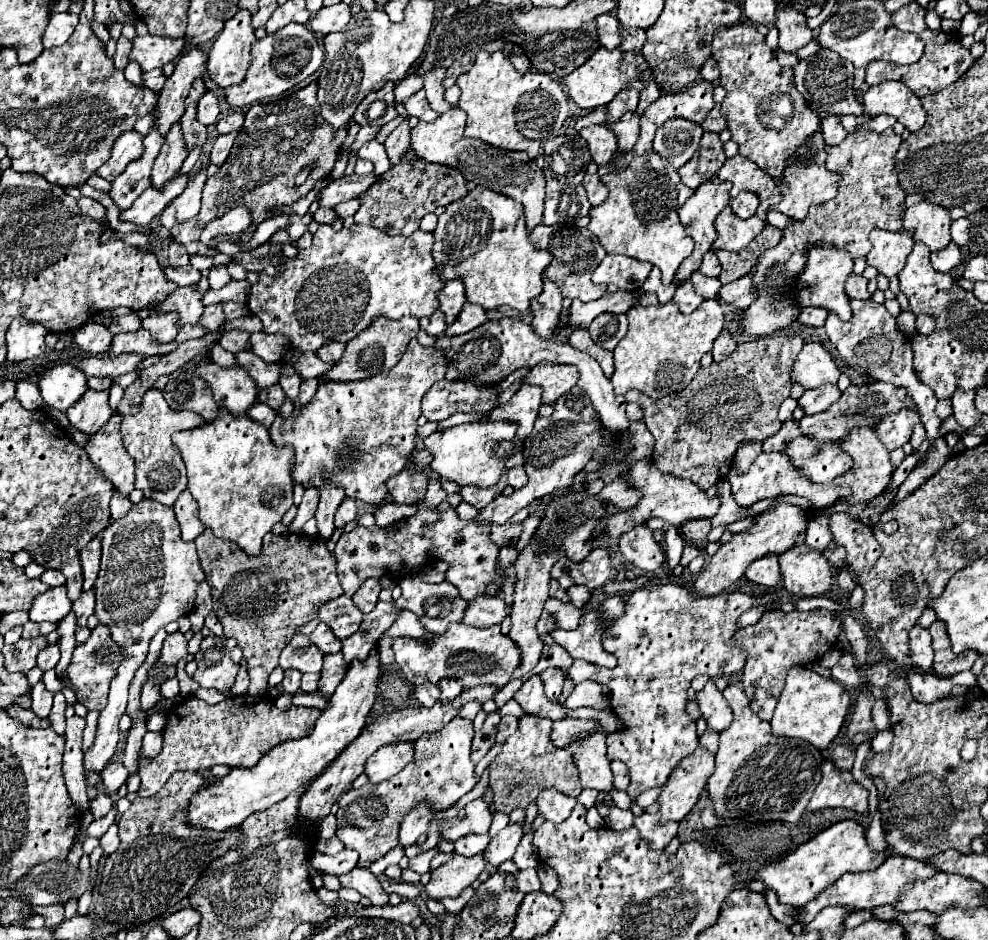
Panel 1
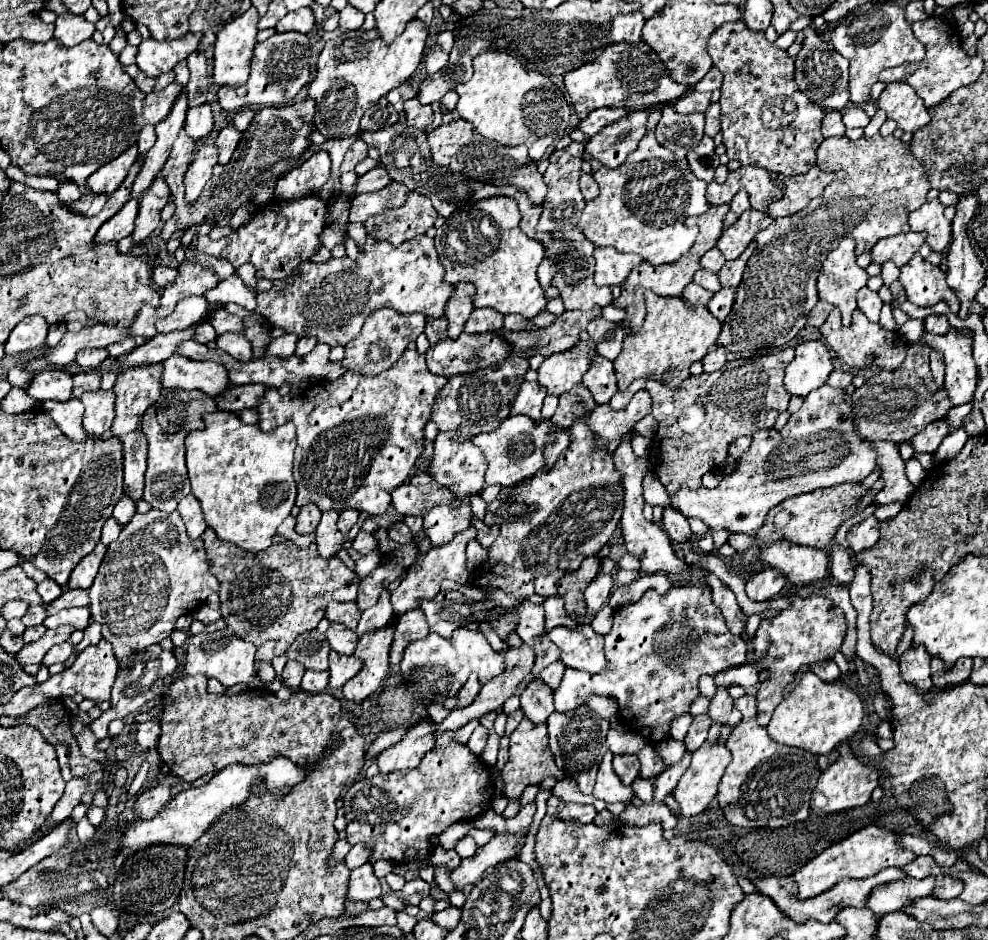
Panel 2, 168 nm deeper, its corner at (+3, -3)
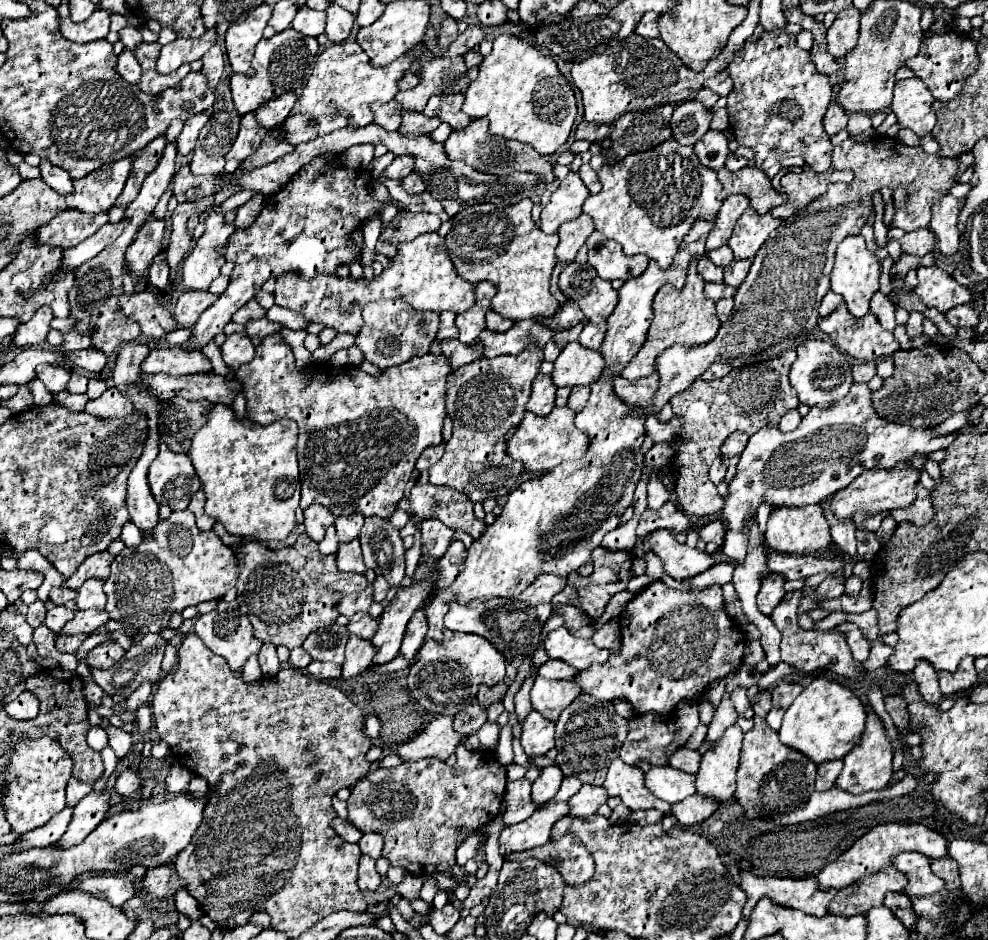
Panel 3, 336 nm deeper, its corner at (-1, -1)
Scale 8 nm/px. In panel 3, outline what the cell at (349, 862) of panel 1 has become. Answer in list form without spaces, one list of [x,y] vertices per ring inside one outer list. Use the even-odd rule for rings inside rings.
[[[370,832],[370,834],[364,834],[358,842],[362,854],[378,860],[382,856],[382,836],[378,832]]]

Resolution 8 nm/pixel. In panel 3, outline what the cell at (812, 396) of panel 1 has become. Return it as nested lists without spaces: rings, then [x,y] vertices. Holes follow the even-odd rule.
[[[858,364],[852,368],[852,378],[854,382],[868,382],[870,378],[876,376],[876,364]]]

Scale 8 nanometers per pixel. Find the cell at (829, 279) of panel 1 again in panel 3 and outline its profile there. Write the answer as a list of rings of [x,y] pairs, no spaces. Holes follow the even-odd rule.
[[[846,236],[838,250],[836,250],[836,262],[830,274],[830,290],[844,296],[844,302],[854,316],[868,314],[870,296],[878,290],[878,278],[880,278],[880,262],[876,256],[872,256],[864,244],[862,236]]]

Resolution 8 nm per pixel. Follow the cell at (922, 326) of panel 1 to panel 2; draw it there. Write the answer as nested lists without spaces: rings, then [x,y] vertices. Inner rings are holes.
[[[932,314],[926,318],[926,332],[932,332],[932,334],[948,334],[950,330],[950,324],[946,320],[946,316],[942,314]]]

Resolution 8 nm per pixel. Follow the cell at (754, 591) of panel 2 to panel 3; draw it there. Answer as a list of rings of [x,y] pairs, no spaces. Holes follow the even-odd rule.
[[[770,572],[764,580],[762,580],[762,588],[758,592],[758,610],[762,614],[770,614],[772,608],[784,598],[786,590],[784,590],[784,574],[778,574],[778,572]]]

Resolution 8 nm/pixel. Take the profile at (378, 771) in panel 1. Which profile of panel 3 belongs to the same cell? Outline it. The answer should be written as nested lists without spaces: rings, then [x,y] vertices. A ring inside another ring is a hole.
[[[436,716],[428,726],[410,742],[396,746],[396,754],[402,762],[420,758],[440,758],[448,760],[454,748],[460,744],[460,734],[452,728],[452,716]]]

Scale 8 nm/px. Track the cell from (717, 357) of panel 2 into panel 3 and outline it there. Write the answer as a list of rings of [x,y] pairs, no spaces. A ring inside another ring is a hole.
[[[716,362],[716,364],[712,364],[712,366],[710,366],[710,368],[704,372],[704,376],[702,376],[702,378],[706,378],[706,380],[716,380],[716,378],[726,376],[730,370],[732,370],[732,366],[730,366],[730,364]]]

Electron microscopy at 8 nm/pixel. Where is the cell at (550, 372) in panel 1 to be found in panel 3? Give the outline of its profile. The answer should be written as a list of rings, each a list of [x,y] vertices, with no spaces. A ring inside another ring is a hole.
[[[570,342],[554,362],[552,382],[554,386],[588,386],[598,380],[604,368],[602,354],[588,350],[580,342]]]

